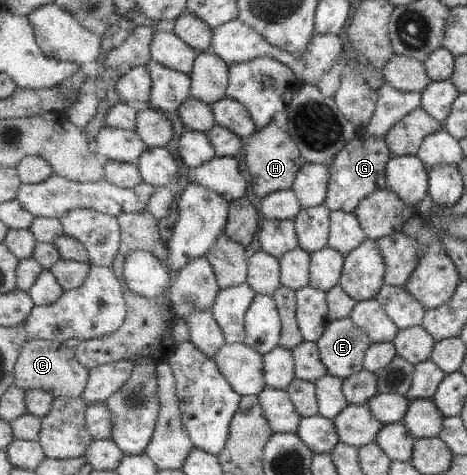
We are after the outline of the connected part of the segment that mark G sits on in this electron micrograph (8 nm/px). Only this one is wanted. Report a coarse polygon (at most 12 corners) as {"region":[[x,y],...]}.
{"region":[[384,135],[354,138],[333,160],[325,204],[355,212],[388,190]]}

